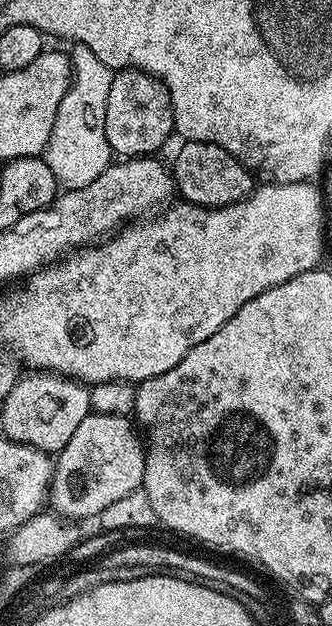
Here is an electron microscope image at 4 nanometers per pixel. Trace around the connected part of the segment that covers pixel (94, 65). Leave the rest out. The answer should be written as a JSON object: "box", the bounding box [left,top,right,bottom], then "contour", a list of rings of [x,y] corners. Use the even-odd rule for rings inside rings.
{"box":[42,44,114,190],"contour":[[[76,44],[71,49],[72,86],[66,92],[66,96],[62,96],[62,104],[58,104],[54,116],[54,128],[50,128],[50,140],[42,155],[50,172],[54,172],[57,183],[64,190],[77,190],[94,184],[94,180],[98,180],[98,176],[102,176],[102,172],[106,172],[106,168],[114,162],[112,149],[106,140],[106,96],[110,96],[110,84],[114,72],[109,66],[102,64],[102,60],[98,60],[98,56],[90,52],[90,48]]]}

